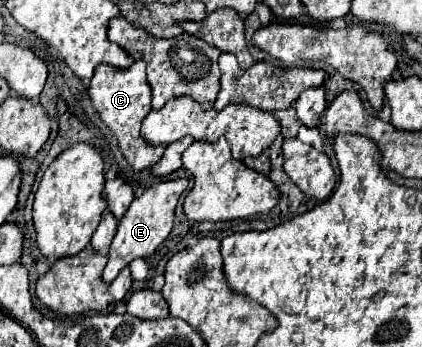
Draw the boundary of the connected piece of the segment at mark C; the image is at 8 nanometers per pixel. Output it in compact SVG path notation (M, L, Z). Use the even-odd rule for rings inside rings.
M135 61L127 69L115 69L115 67L105 65L105 63L97 65L95 75L91 79L91 85L89 85L89 97L91 97L93 105L95 105L95 109L99 111L101 119L109 125L109 129L117 137L121 153L127 157L127 161L133 165L135 171L147 169L147 167L155 165L163 157L165 145L153 147L143 137L139 141L141 121L151 111L151 87L149 87L147 77L145 77L145 63L143 61Z

